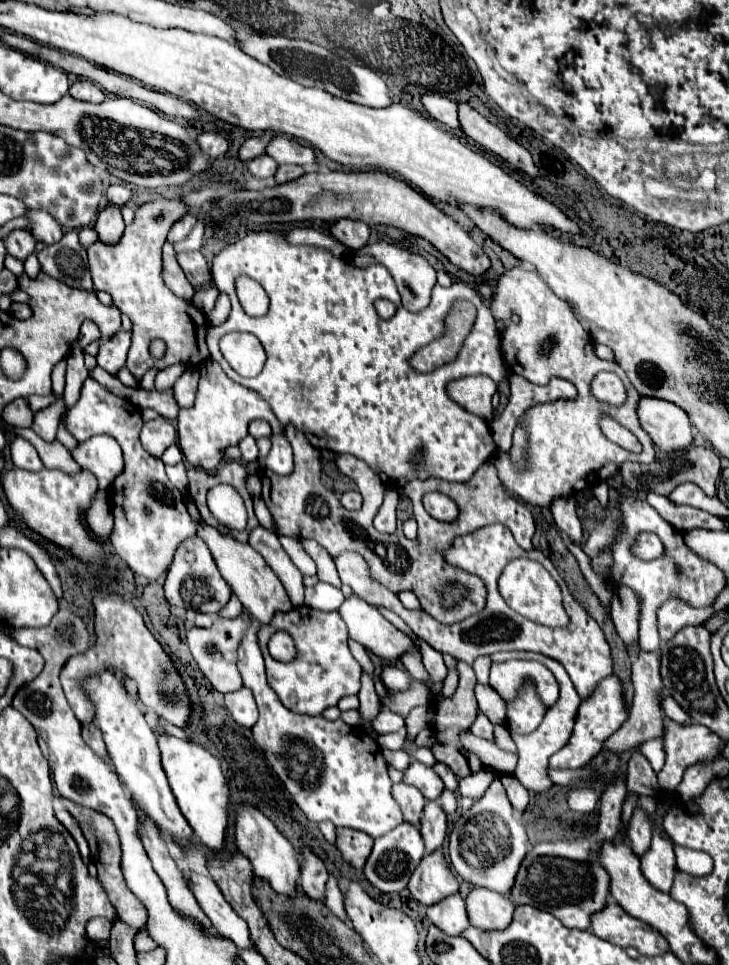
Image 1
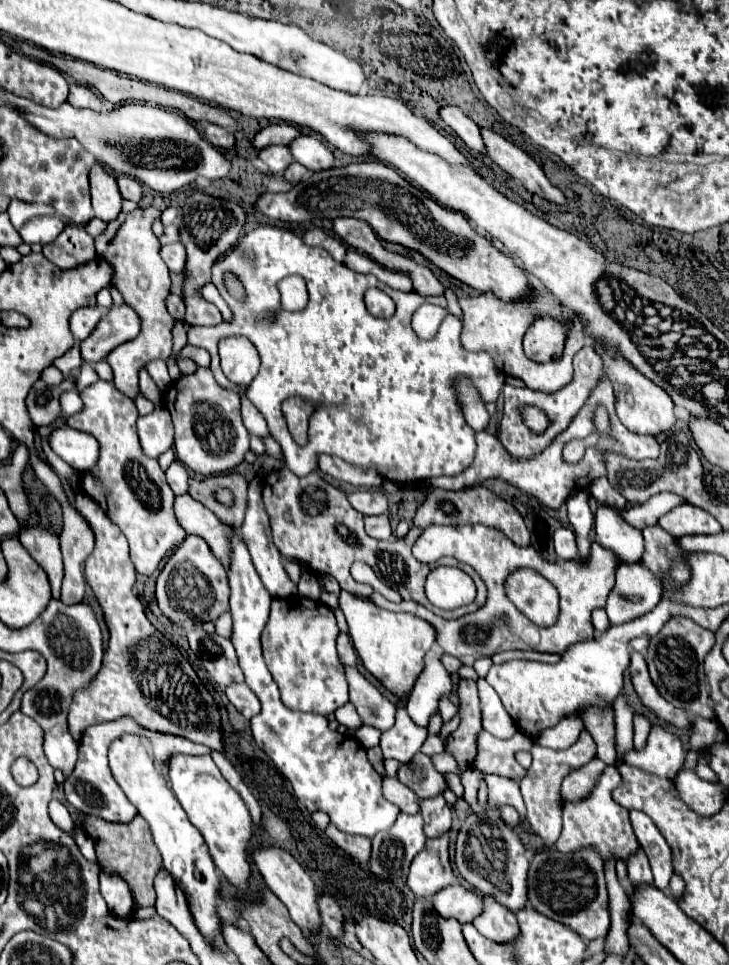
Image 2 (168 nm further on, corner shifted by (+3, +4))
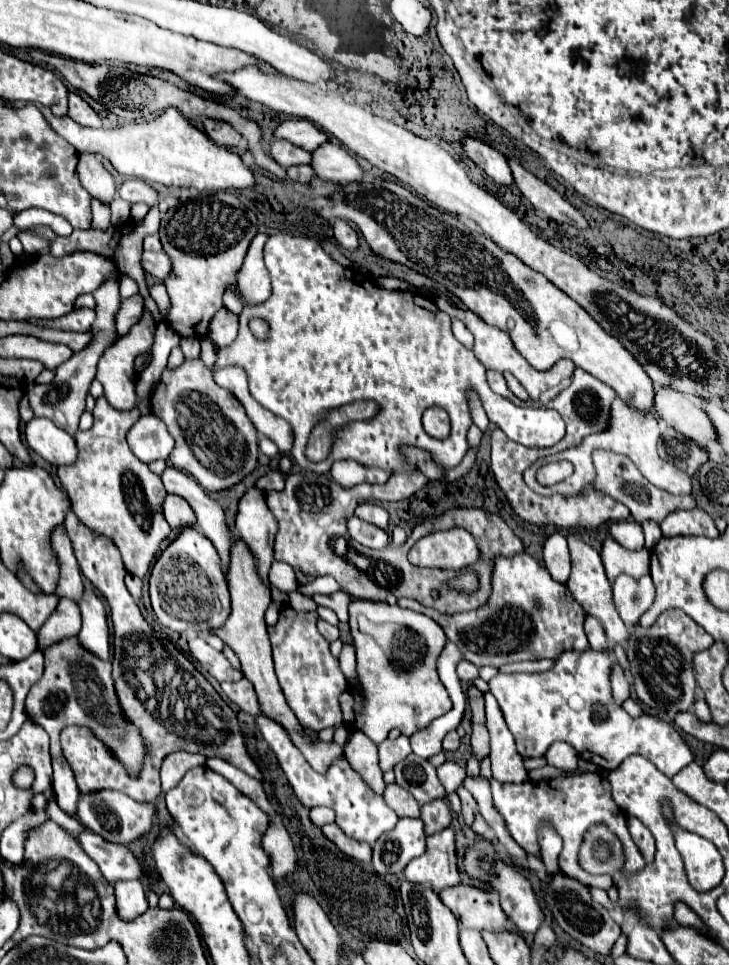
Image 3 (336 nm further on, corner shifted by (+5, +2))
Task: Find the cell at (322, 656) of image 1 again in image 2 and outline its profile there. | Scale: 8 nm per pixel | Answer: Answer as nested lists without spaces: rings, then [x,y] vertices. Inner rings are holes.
[[[306,597],[272,599],[270,621],[268,621],[266,629],[262,631],[262,653],[264,653],[264,661],[272,673],[278,689],[280,689],[282,703],[288,709],[328,715],[336,707],[340,707],[348,701],[348,681],[346,681],[344,665],[340,663],[338,651],[336,651],[338,633],[340,633],[340,629],[336,625],[334,611],[330,607],[326,607],[324,603],[312,601]]]

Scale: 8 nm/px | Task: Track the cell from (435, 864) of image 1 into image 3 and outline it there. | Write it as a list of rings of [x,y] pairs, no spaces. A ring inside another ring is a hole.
[[[446,827],[426,839],[424,855],[412,859],[404,869],[406,879],[426,885],[440,893],[446,887],[460,883],[460,871],[456,865],[454,827]]]

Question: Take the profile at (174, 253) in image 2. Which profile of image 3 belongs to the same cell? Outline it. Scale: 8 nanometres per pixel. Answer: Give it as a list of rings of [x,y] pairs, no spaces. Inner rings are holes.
[[[144,251],[142,255],[142,267],[148,275],[154,275],[156,279],[164,281],[168,275],[170,275],[170,257],[164,253],[164,251],[158,251],[158,253],[152,253],[152,251]]]

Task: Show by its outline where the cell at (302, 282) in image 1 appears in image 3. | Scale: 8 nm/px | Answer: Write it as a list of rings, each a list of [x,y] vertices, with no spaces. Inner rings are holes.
[[[286,233],[272,235],[264,247],[264,261],[272,277],[272,295],[268,301],[256,307],[244,307],[240,317],[240,331],[236,341],[230,347],[218,347],[216,369],[238,365],[248,375],[248,385],[252,397],[272,411],[292,423],[294,431],[294,449],[292,459],[296,465],[314,471],[314,473],[328,473],[334,461],[340,459],[354,459],[364,465],[378,465],[398,471],[412,471],[400,453],[400,445],[416,445],[434,455],[434,459],[450,471],[456,467],[468,451],[466,431],[472,425],[466,389],[474,387],[484,403],[484,409],[492,423],[502,425],[508,439],[524,445],[524,447],[550,447],[556,445],[564,437],[564,421],[552,409],[540,409],[529,406],[517,406],[490,391],[486,383],[486,369],[472,351],[468,351],[456,337],[452,335],[452,321],[442,311],[430,311],[416,303],[416,293],[412,291],[388,291],[378,289],[372,279],[366,275],[356,273],[348,267],[336,263],[312,237],[294,236]],[[250,319],[264,319],[268,323],[268,337],[262,341],[258,339],[248,323]],[[358,399],[372,399],[380,405],[378,415],[366,423],[350,423],[336,433],[336,443],[332,453],[320,461],[312,463],[306,459],[304,449],[314,424],[322,421],[332,409],[338,409],[346,403]],[[428,407],[442,407],[452,421],[452,431],[446,439],[430,437],[422,427],[422,413]]]

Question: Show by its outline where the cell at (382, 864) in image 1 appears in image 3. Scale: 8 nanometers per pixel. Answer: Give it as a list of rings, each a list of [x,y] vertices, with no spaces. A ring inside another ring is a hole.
[[[400,819],[396,827],[374,843],[372,865],[376,873],[400,875],[404,867],[426,849],[426,833],[420,819]]]

